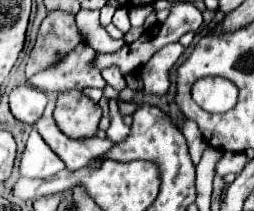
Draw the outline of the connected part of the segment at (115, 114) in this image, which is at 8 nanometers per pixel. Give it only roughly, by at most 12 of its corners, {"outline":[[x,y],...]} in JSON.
{"outline":[[115,98],[109,100],[111,126],[107,138],[123,142],[131,128],[123,124]]}

